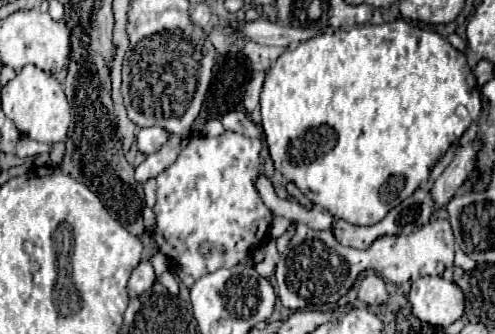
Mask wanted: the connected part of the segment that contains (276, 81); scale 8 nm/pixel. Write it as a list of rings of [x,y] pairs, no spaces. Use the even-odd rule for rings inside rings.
[[[401,18],[381,26],[359,26],[351,30],[321,34],[299,44],[293,50],[285,50],[279,56],[279,60],[269,68],[261,90],[261,126],[265,132],[271,158],[275,162],[275,170],[279,170],[287,182],[293,182],[313,204],[319,204],[325,210],[329,210],[335,218],[347,220],[349,224],[357,226],[371,226],[383,220],[391,208],[395,208],[399,202],[411,196],[417,190],[417,186],[421,186],[429,178],[431,168],[441,160],[451,142],[459,138],[469,128],[469,124],[479,116],[479,110],[479,86],[475,82],[475,76],[471,74],[471,68],[467,66],[465,54],[455,50],[449,44],[449,40],[445,40],[437,32],[421,30],[417,26],[403,22]]]

